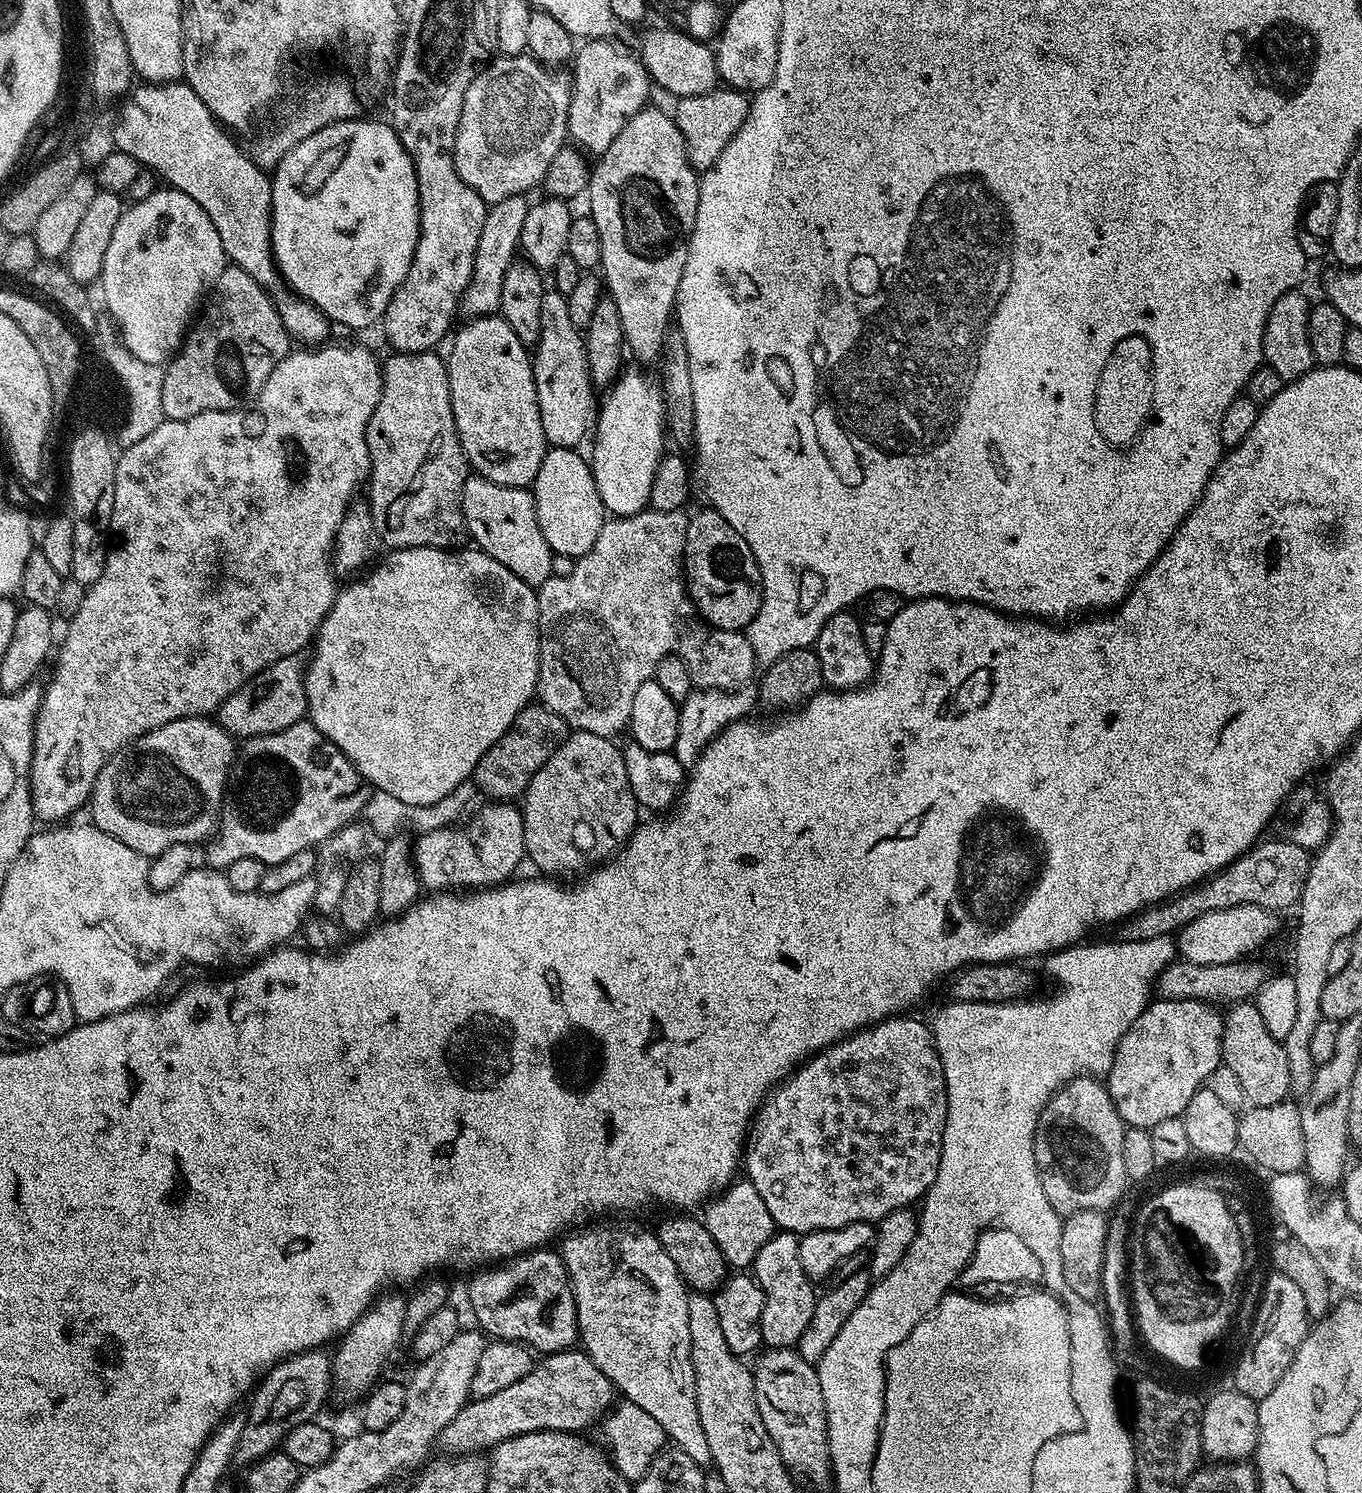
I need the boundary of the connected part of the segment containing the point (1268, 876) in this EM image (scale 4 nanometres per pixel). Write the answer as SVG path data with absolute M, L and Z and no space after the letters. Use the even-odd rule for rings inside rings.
M1287 838L1267 840L1257 843L1233 864L1226 865L1222 871L1200 881L1196 887L1169 896L1168 899L1152 904L1133 916L1125 916L1115 929L1115 939L1142 942L1150 938L1172 936L1207 911L1225 910L1232 906L1245 906L1247 903L1264 907L1275 914L1281 911L1279 908L1288 908L1291 904L1292 907L1299 905L1300 895L1306 886L1306 878L1312 865L1309 849L1298 846Z

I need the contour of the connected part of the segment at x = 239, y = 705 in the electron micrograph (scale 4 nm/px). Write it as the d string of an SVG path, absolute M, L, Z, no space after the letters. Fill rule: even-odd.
M295 652L282 658L276 664L263 668L258 674L250 677L244 685L218 709L218 722L233 738L247 738L274 734L278 730L286 730L286 726L294 726L308 714L306 702L306 686L304 673L308 670L308 660L304 652Z

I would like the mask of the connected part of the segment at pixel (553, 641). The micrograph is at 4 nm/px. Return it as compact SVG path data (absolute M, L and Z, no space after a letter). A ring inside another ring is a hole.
M645 510L633 516L605 519L602 534L594 541L594 546L586 555L579 557L576 564L565 576L554 574L545 584L539 585L536 597L538 598L538 622L540 623L540 677L536 683L539 703L543 704L554 714L558 714L567 723L569 729L575 731L589 731L591 734L604 735L611 738L618 737L620 731L628 728L630 706L634 706L634 694L642 682L653 679L658 662L664 656L680 656L686 662L686 670L690 670L693 685L700 690L740 690L744 683L752 676L752 671L758 668L756 655L750 646L747 635L743 631L727 632L721 628L714 628L700 619L700 613L688 594L688 586L684 575L684 547L686 546L686 530L690 519L689 513L653 512Z

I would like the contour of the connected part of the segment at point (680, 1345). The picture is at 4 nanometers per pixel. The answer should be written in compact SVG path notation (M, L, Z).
M592 1222L565 1235L564 1245L558 1248L572 1283L580 1327L579 1343L594 1366L606 1374L613 1389L619 1395L621 1392L624 1395L621 1397L627 1403L646 1410L646 1414L650 1414L650 1418L662 1426L665 1437L675 1448L694 1458L699 1468L707 1469L712 1464L712 1455L696 1405L696 1379L690 1346L689 1289L655 1231L643 1232L640 1228L604 1223L608 1222Z

